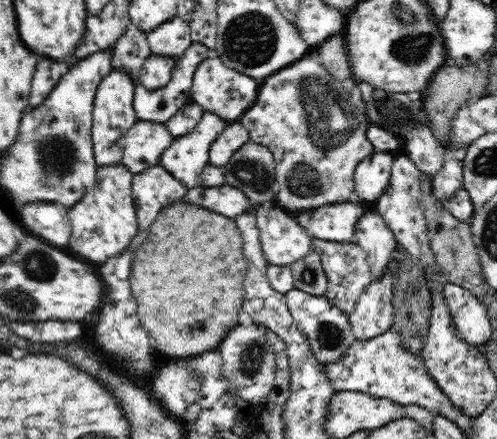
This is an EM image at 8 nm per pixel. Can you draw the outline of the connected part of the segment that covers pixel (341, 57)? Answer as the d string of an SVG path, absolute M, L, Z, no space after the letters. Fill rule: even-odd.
M335 35L330 37L327 41L319 44L314 48L319 51L320 60L323 67L333 76L337 81L345 81L345 79L354 78L351 72L351 64L347 57L347 50L343 37Z

